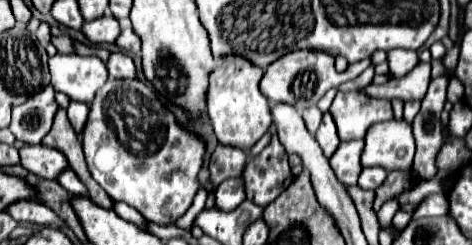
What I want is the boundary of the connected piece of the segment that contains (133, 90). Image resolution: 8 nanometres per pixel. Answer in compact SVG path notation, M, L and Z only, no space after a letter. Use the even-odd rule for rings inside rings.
M111 79L97 93L89 119L83 131L83 151L93 179L109 193L113 201L123 201L135 207L147 221L157 225L175 225L179 217L191 207L199 187L199 171L203 165L205 145L191 133L183 131L173 113L163 107L153 87L139 79Z

